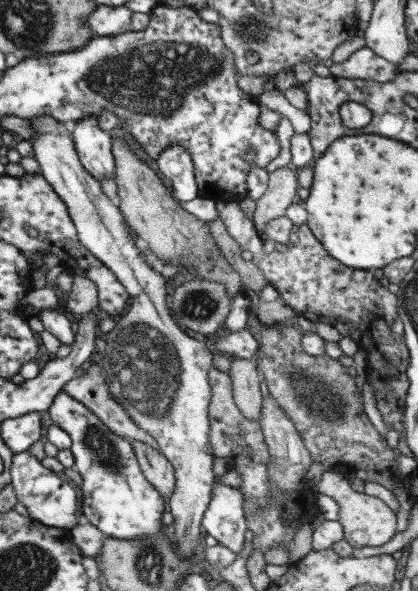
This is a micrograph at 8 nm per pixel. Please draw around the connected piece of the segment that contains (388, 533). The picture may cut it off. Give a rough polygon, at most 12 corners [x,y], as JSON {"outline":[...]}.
{"outline":[[325,470],[313,490],[338,505],[342,539],[354,550],[393,537],[395,510],[354,492]]}

